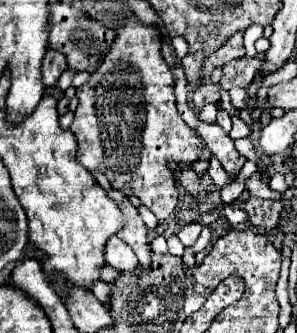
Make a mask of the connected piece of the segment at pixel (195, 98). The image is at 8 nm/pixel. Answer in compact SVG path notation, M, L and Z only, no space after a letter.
M206 76L204 82L200 86L196 86L192 90L192 102L196 108L200 108L202 104L208 104L208 102L218 102L220 100L220 92L218 88L210 82L210 78Z

